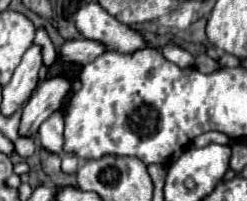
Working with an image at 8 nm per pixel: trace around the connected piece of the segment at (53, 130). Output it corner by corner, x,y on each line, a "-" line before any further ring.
58,109
38,129
42,147
46,147
52,153
62,153
62,143
64,143
62,131
64,131
64,117
62,117
62,111

